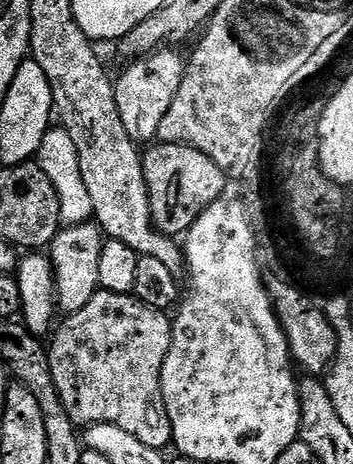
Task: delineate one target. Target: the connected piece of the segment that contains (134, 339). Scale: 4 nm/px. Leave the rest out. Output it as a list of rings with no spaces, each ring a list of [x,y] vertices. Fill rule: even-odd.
[[[101,289],[85,309],[66,316],[62,321],[63,324],[58,324],[59,332],[57,327],[50,336],[49,354],[57,393],[61,393],[61,401],[72,421],[83,429],[94,423],[112,423],[117,425],[117,429],[125,429],[125,433],[133,433],[141,445],[170,448],[171,422],[161,393],[161,369],[171,348],[172,316],[145,305],[134,294],[122,295]]]

